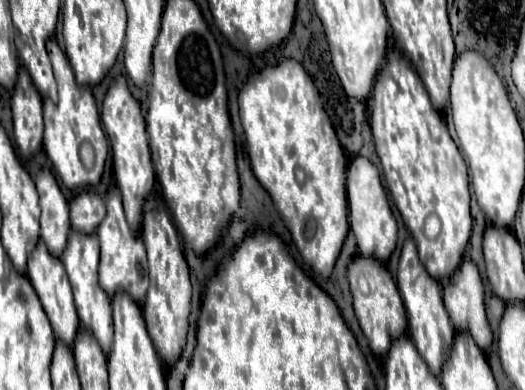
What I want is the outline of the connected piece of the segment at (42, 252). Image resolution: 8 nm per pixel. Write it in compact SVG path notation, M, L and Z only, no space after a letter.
M38 242L36 250L30 254L28 258L28 278L42 302L42 308L52 324L52 330L56 334L58 340L62 340L68 348L72 348L74 338L78 334L78 316L76 316L76 306L74 306L74 296L72 296L72 288L68 282L68 276L64 272L64 266L60 260L56 260L42 242Z

